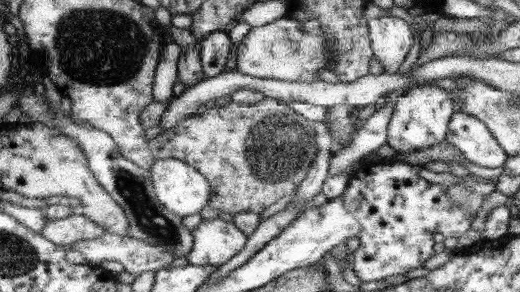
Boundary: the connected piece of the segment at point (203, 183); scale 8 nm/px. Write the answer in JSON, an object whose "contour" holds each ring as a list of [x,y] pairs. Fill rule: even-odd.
{"contour":[[[157,160],[149,170],[157,199],[181,218],[198,214],[210,202],[211,184],[183,160]]]}

